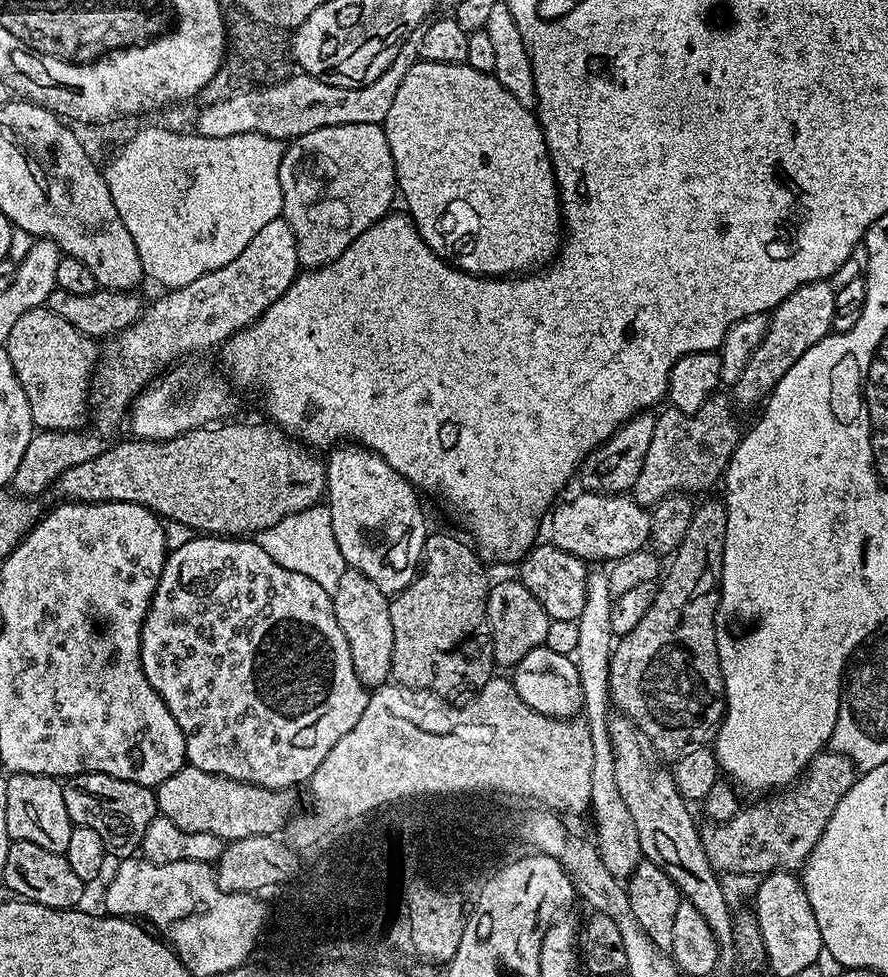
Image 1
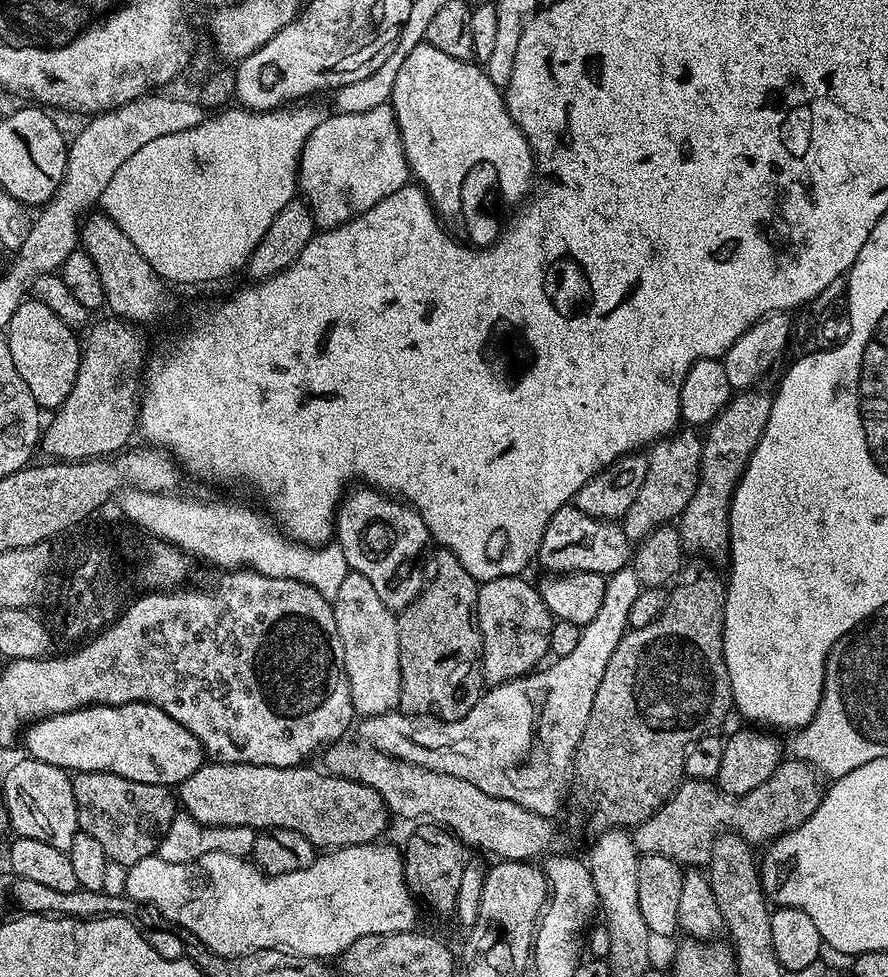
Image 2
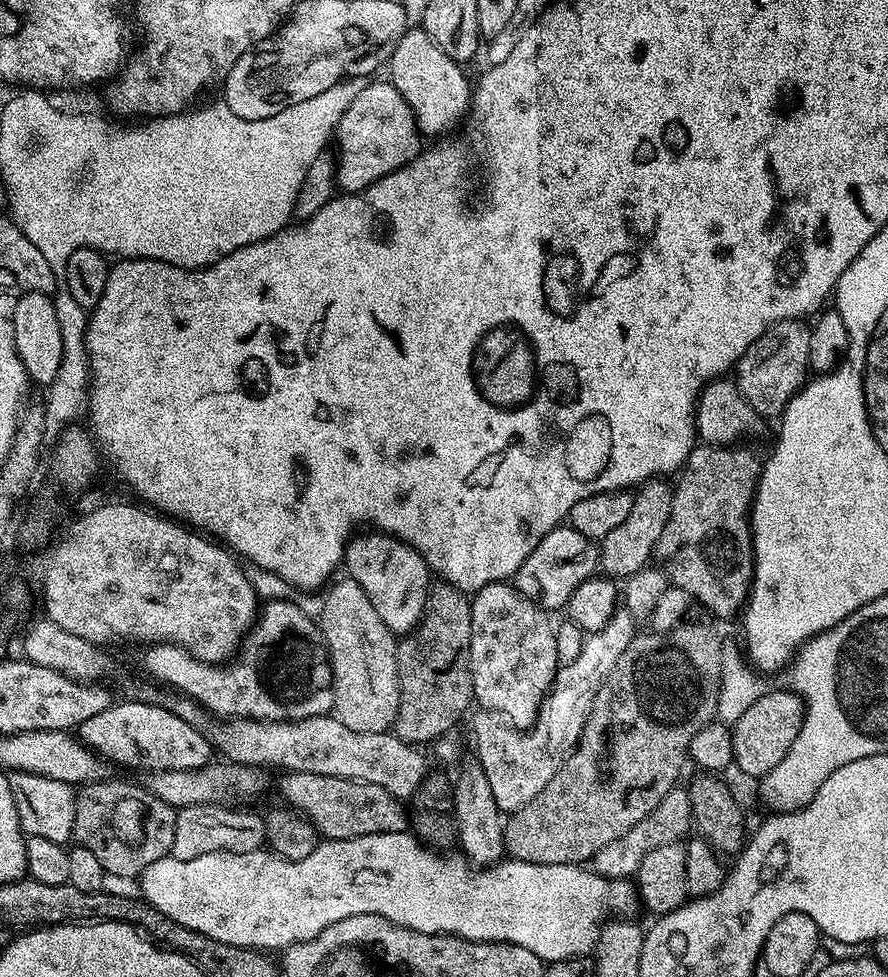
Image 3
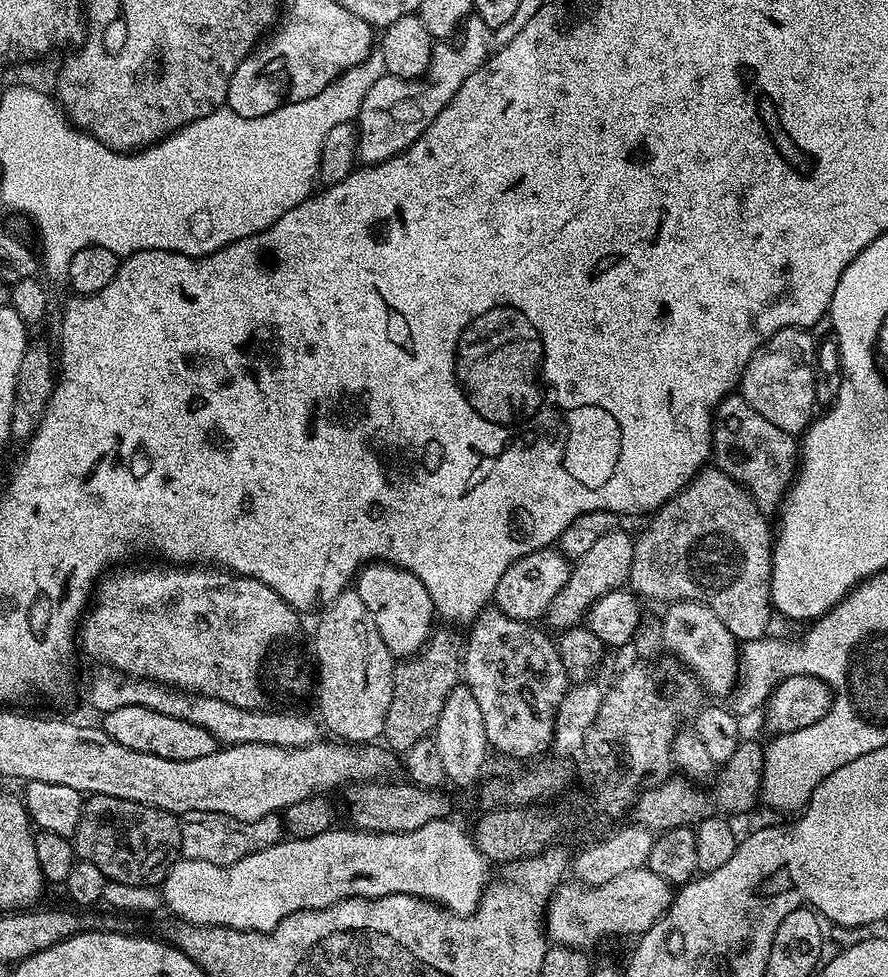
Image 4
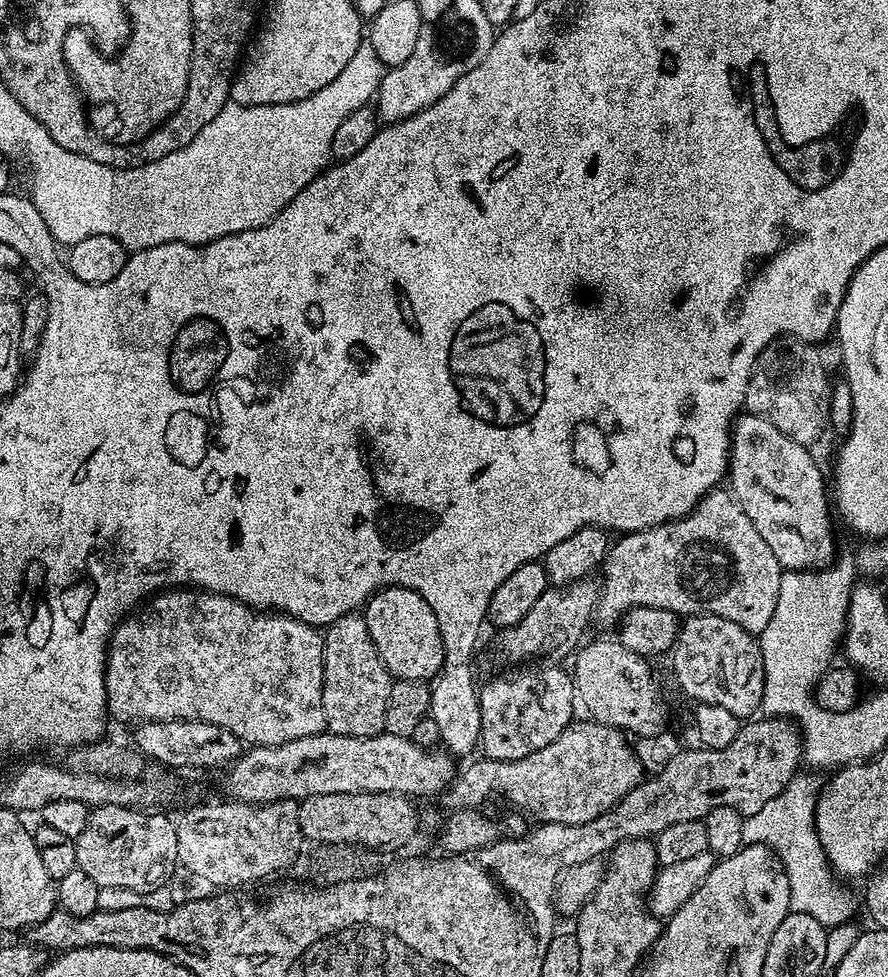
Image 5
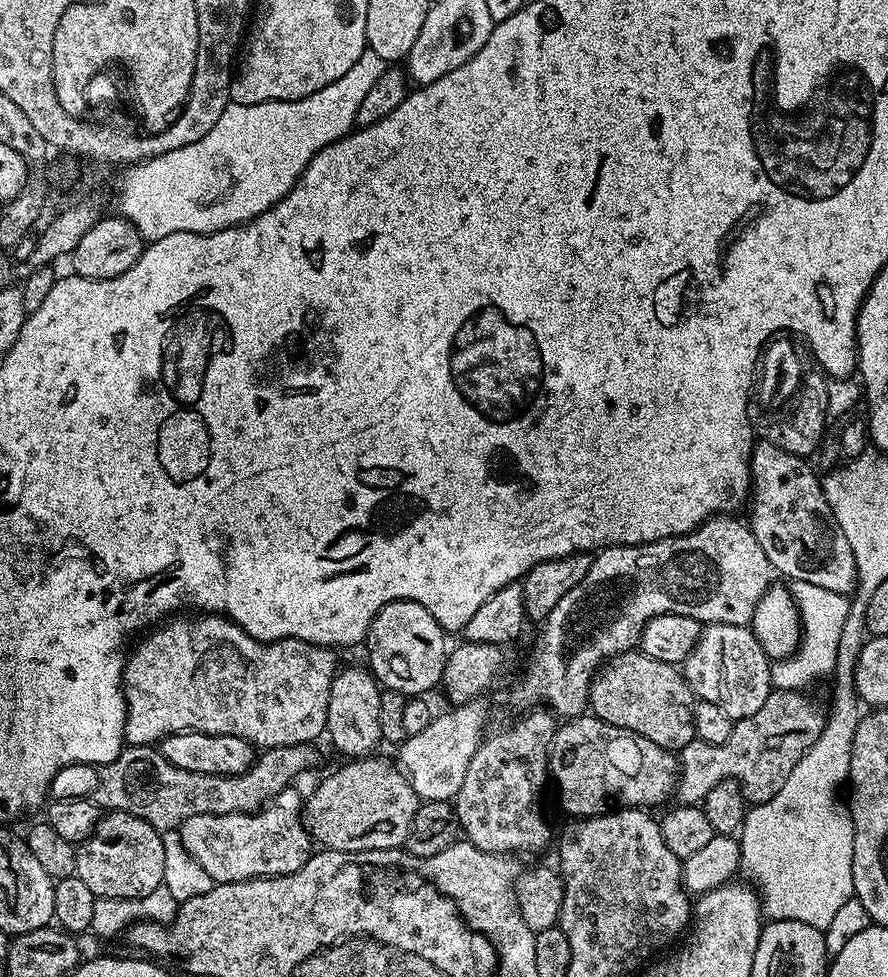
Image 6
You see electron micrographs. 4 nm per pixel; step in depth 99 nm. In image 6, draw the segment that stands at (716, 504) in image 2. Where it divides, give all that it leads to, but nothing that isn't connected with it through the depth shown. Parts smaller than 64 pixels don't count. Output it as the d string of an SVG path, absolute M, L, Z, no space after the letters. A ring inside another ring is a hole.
M721 514L713 516L704 524L698 525L692 532L687 532L681 536L671 536L670 538L662 538L655 540L649 544L618 544L615 548L601 548L592 556L592 565L586 578L582 578L582 582L578 582L578 586L574 586L574 590L568 591L562 599L559 600L558 606L554 606L554 610L548 615L547 620L543 621L540 637L536 640L536 656L532 656L528 660L528 670L524 674L524 681L513 690L512 696L520 704L528 704L524 706L536 706L539 700L545 700L547 707L551 709L557 717L575 718L589 707L588 691L592 685L592 680L596 677L596 673L600 671L605 661L611 660L612 657L623 654L623 652L633 651L640 643L640 635L646 626L646 622L650 622L650 618L658 618L662 614L686 614L690 618L699 620L701 625L709 624L743 624L751 625L754 618L754 612L758 610L758 602L762 602L762 594L766 594L766 590L771 588L774 583L774 569L770 558L766 558L766 550L762 550L762 546L758 543L758 538L754 538L751 527L747 523L744 524L740 520L735 520L735 515Z

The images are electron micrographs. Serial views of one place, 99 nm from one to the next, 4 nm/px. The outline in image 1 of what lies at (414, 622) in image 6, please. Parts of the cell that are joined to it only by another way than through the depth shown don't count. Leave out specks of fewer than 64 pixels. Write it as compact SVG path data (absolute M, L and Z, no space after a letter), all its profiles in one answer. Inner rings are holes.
M336 446L326 456L326 503L334 526L334 542L342 550L347 567L358 570L382 590L386 597L398 595L418 574L424 554L424 543L430 535L428 520L420 509L417 489L392 469L378 454L359 446Z

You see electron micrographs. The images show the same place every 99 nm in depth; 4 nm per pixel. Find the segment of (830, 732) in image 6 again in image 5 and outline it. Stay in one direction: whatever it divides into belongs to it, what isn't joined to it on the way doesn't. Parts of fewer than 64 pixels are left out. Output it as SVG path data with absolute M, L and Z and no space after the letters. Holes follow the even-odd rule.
M816 774L804 775L793 776L782 794L778 794L778 798L770 798L758 814L745 816L742 838L745 844L765 844L776 853L784 867L784 878L790 882L791 911L810 914L810 918L822 922L824 928L837 928L853 919L858 900L840 885L843 883L833 872L816 833L816 799L820 797L822 780Z

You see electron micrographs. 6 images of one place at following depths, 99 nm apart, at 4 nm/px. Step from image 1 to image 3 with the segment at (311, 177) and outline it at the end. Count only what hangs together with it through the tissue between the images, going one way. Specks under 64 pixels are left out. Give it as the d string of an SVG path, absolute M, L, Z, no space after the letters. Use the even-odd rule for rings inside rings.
M391 82L384 84L365 83L362 94L346 106L346 114L342 114L334 131L334 155L336 158L336 182L345 193L360 192L374 182L378 182L386 174L409 164L422 150L422 133L416 126L416 115L410 110L402 94Z

